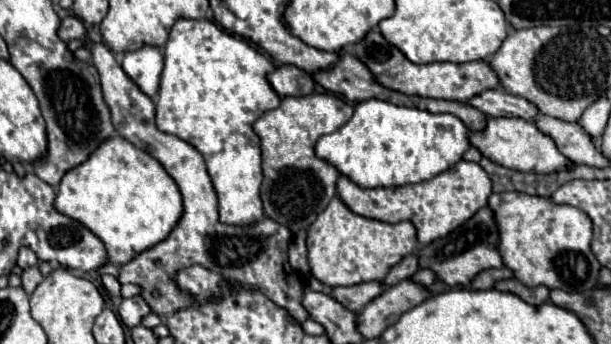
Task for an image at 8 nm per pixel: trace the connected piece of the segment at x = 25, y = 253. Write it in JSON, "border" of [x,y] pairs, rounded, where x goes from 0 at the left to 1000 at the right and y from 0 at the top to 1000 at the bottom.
{"border":[[[36,718],[33,724],[33,735],[29,735],[29,770],[36,776],[36,782],[46,782],[46,776],[56,776],[56,770],[62,770],[65,759],[62,759],[62,747],[59,747],[59,735],[52,730],[52,724],[46,724],[46,718]]]}

